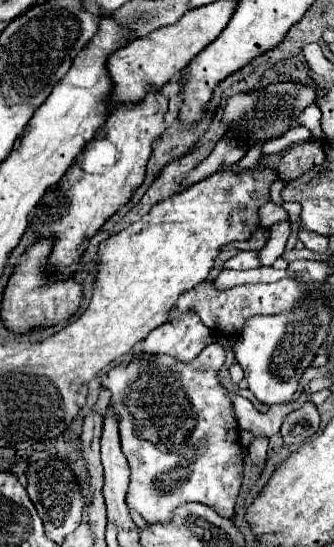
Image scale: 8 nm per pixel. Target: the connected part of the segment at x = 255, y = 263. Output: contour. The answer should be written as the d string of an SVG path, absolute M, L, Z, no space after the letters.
M239 252L237 256L229 258L223 268L225 270L251 270L251 268L259 268L259 258L257 252Z

